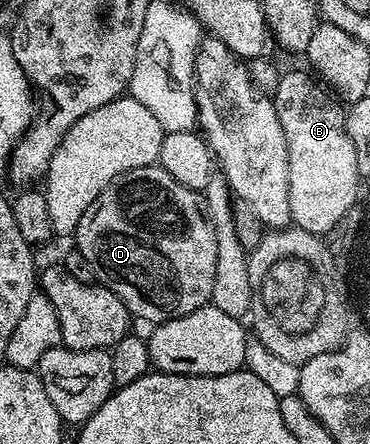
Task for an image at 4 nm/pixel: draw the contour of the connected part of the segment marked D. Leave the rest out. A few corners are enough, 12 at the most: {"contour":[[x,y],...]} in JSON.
{"contour":[[157,163],[124,171],[73,244],[135,318],[207,304],[216,235]]}

